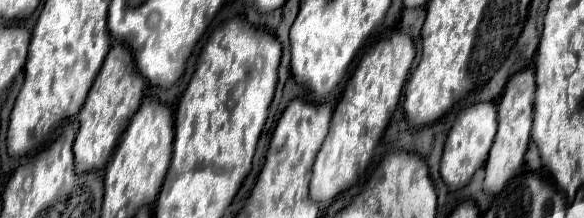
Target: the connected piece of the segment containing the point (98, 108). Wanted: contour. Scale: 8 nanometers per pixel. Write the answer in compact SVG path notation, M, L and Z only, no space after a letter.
M115 43L109 51L109 55L103 61L103 67L85 99L85 105L79 111L79 133L73 145L75 153L75 169L77 173L89 173L89 171L103 171L109 155L113 153L119 135L123 133L125 125L137 111L141 97L143 97L145 81L135 71L133 55L127 45Z

